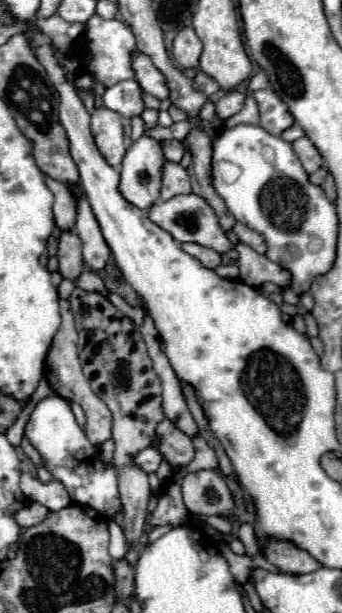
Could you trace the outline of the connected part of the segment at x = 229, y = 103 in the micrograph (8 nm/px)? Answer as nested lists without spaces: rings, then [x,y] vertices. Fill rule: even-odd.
[[[229,91],[227,95],[223,95],[217,103],[215,103],[215,115],[219,119],[229,119],[231,115],[239,113],[241,107],[243,107],[243,101],[245,101],[245,95],[239,93],[239,91]]]

